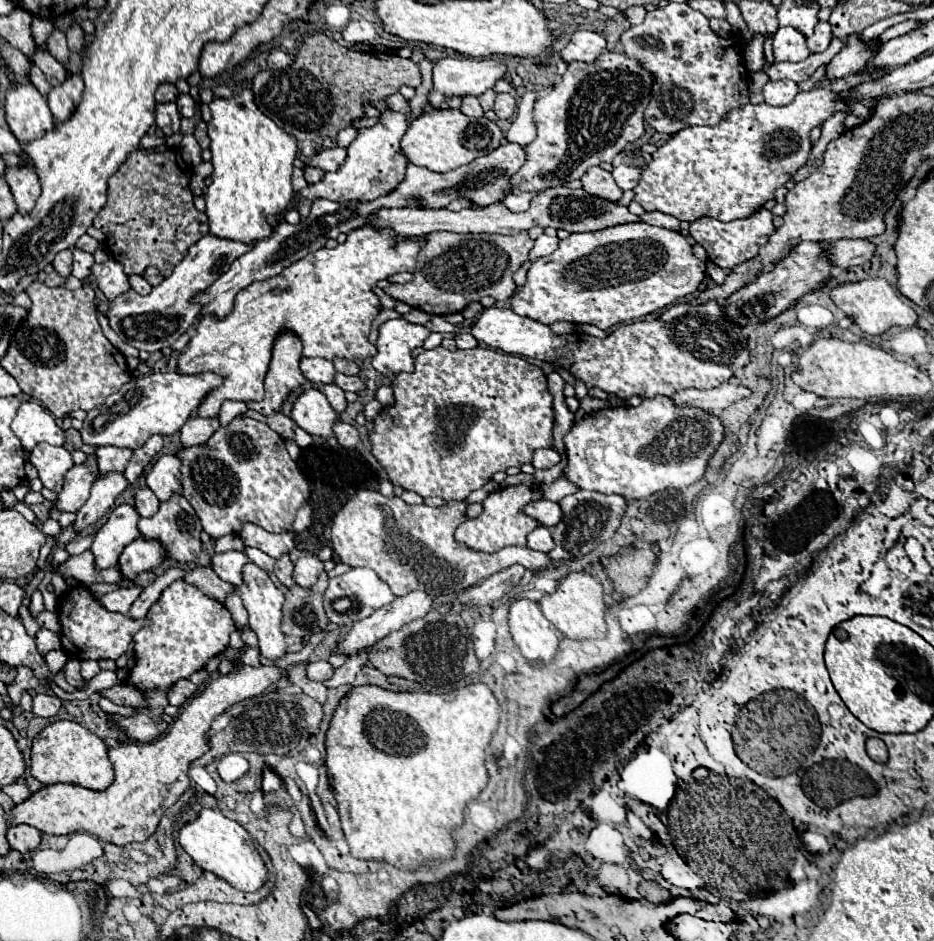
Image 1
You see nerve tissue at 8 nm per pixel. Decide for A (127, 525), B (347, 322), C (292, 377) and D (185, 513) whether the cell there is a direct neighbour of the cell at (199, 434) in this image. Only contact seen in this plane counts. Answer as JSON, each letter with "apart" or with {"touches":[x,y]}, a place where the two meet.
{"A":"apart","B":{"touches":[204,417]},"C":"apart","D":"apart"}

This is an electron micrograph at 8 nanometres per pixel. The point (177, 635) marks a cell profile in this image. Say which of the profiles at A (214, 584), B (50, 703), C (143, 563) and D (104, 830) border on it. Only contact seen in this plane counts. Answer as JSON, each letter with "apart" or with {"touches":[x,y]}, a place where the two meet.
{"A":{"touches":[202,591]},"B":"apart","C":"apart","D":{"touches":[153,739]}}

